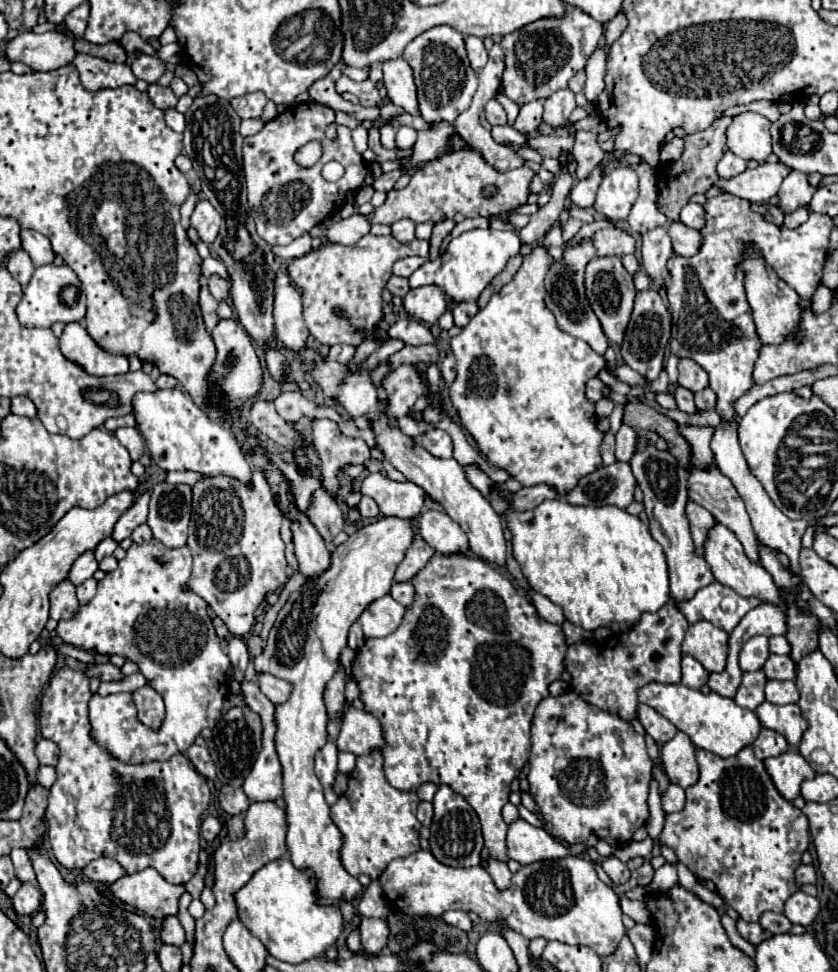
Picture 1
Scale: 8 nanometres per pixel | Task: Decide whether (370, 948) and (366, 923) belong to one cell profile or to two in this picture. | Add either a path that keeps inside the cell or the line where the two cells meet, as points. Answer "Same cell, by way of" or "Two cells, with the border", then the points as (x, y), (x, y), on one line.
Same cell, by way of (366, 944)

